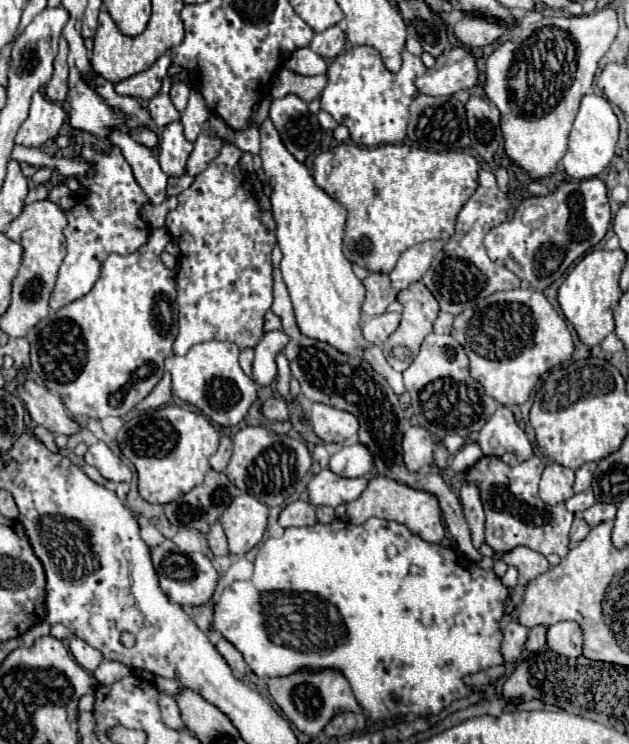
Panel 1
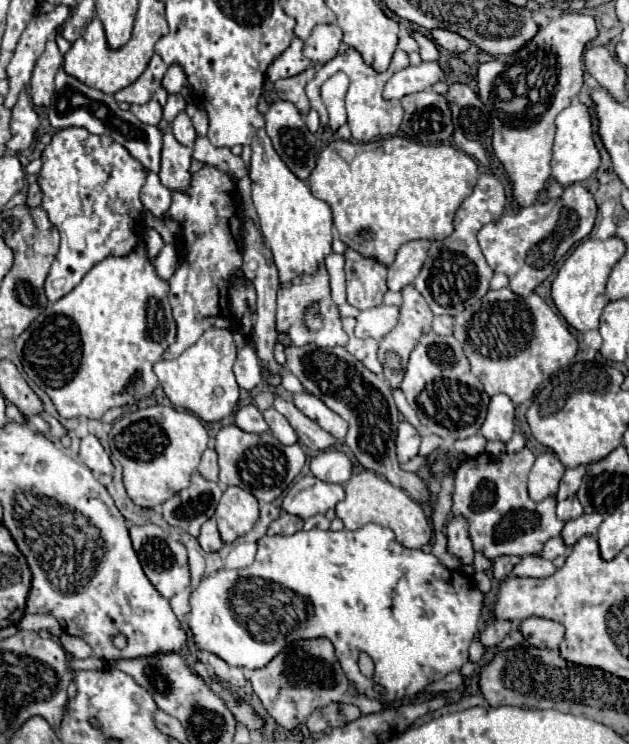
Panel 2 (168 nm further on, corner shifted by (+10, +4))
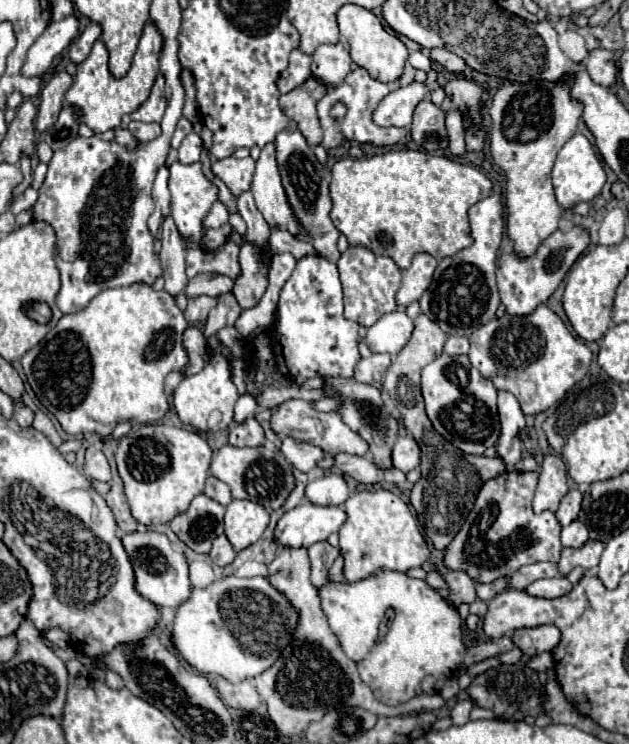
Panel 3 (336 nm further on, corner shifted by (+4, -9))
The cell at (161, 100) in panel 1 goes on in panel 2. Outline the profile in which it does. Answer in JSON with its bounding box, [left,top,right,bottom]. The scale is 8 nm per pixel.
[131,98,161,126]

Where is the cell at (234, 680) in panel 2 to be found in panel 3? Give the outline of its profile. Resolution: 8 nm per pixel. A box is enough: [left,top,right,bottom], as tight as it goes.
[217,677,261,711]

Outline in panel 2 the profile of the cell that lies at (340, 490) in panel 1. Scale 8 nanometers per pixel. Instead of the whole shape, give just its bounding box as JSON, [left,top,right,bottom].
[283,474,345,518]

